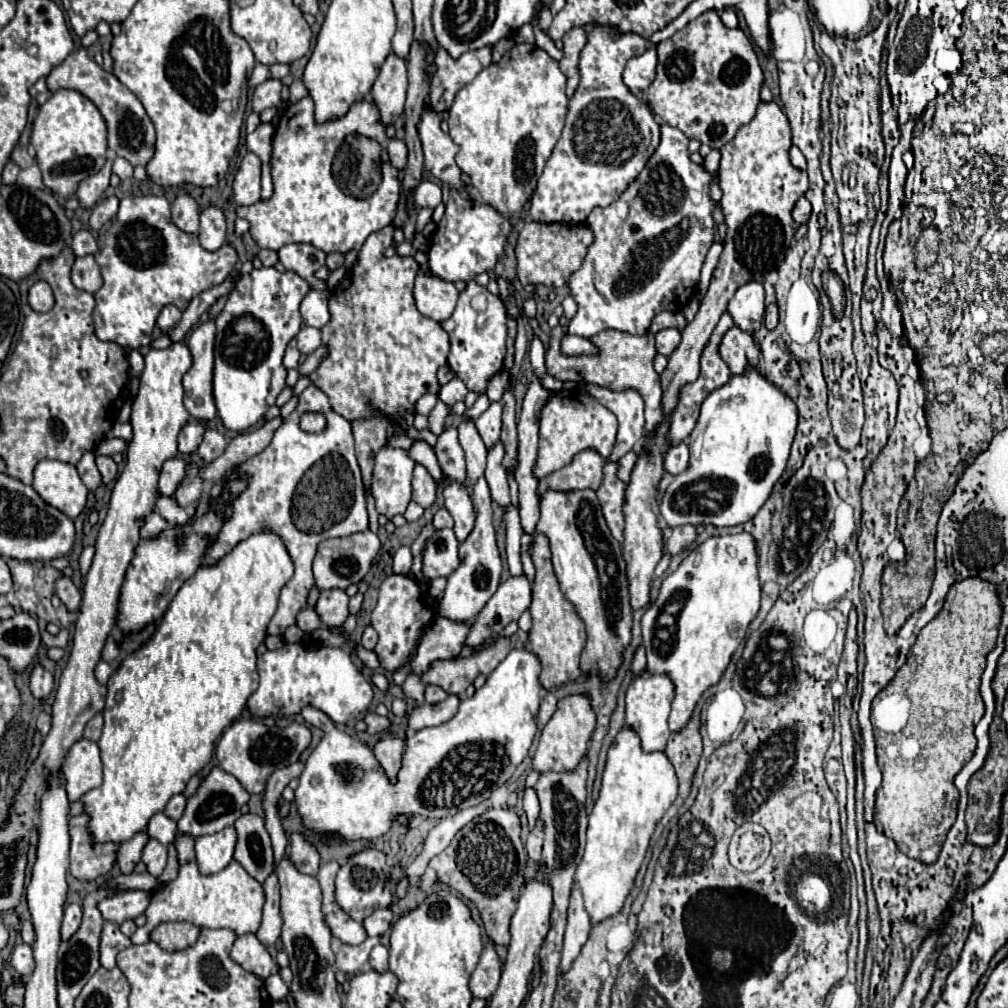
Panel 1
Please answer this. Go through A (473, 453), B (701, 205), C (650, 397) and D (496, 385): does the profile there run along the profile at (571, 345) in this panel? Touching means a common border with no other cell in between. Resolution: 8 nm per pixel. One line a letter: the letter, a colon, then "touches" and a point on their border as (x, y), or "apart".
A: apart
B: touches (577, 335)
C: touches (578, 355)
D: apart

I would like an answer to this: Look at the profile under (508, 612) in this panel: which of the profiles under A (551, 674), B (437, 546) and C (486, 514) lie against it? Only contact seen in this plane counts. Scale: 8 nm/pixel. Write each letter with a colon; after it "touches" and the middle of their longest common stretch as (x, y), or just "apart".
A: touches (531, 596)
B: apart
C: touches (487, 601)

